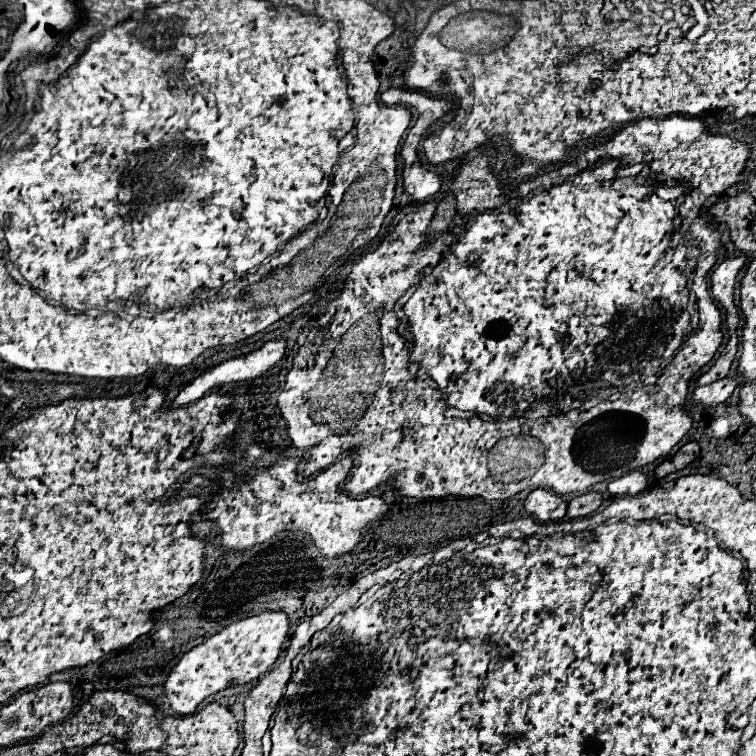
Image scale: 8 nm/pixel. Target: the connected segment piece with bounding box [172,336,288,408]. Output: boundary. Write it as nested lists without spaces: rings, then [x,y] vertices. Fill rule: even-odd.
[[[278,336],[278,338],[274,338],[274,340],[266,342],[266,344],[262,344],[260,348],[256,348],[256,350],[252,350],[252,352],[248,352],[248,354],[230,358],[230,360],[224,360],[224,362],[220,362],[218,366],[212,366],[212,368],[204,370],[198,378],[194,378],[194,380],[174,398],[172,408],[180,408],[180,406],[186,406],[186,404],[192,404],[192,402],[196,402],[198,398],[202,398],[206,392],[210,392],[210,390],[216,388],[216,386],[238,384],[238,382],[250,382],[250,380],[254,380],[254,378],[266,374],[266,372],[284,356],[284,352],[286,352],[286,342],[288,342],[288,340],[286,340],[284,336]]]

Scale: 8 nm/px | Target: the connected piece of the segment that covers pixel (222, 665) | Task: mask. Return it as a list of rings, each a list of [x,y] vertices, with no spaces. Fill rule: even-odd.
[[[262,612],[226,626],[208,642],[188,650],[164,682],[164,696],[168,698],[170,708],[176,714],[192,714],[210,694],[216,694],[230,684],[246,684],[262,676],[278,658],[286,642],[286,634],[288,618],[284,612]]]

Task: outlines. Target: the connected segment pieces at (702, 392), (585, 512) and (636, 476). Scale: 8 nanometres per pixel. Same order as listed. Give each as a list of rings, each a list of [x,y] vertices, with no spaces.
[[[722,378],[722,380],[716,380],[708,386],[698,386],[694,392],[692,392],[692,402],[698,404],[700,408],[712,408],[712,406],[718,406],[720,402],[724,402],[736,388],[738,384],[730,378]]]
[[[588,492],[588,494],[576,496],[576,498],[572,498],[572,500],[568,502],[566,516],[568,516],[568,518],[586,518],[586,516],[590,516],[592,512],[596,512],[600,504],[602,504],[602,496],[596,494],[596,492]]]
[[[638,470],[614,480],[608,484],[608,492],[612,496],[634,496],[646,488],[646,476]]]

